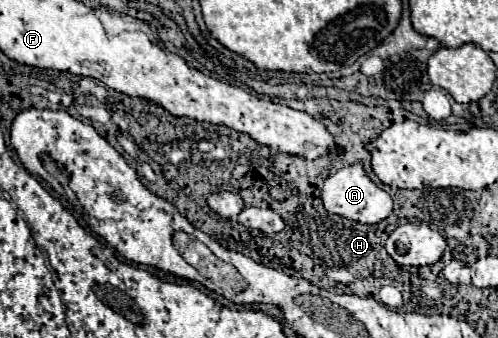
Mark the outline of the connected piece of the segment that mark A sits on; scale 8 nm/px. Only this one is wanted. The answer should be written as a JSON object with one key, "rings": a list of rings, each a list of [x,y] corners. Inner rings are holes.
{"rings":[[[356,163],[356,165],[350,165],[350,167],[344,167],[340,169],[338,173],[330,175],[324,185],[322,185],[322,191],[320,191],[320,199],[322,199],[322,205],[328,213],[334,213],[334,215],[340,215],[340,217],[346,217],[350,221],[358,221],[358,223],[366,223],[366,225],[374,225],[374,223],[380,223],[384,221],[390,213],[392,213],[392,197],[376,187],[368,175],[364,173],[362,165]]]}

